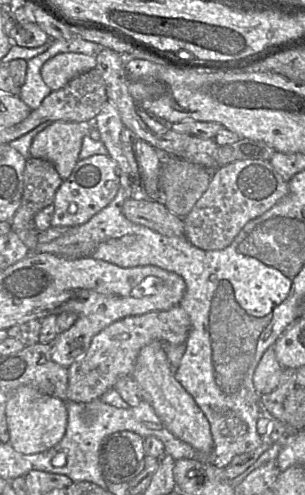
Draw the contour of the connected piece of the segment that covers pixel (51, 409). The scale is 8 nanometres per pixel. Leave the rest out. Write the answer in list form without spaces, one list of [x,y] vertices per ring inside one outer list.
[[[21,386],[7,401],[6,421],[9,443],[21,454],[36,454],[49,450],[64,437],[68,423],[67,402],[43,394],[30,386]]]

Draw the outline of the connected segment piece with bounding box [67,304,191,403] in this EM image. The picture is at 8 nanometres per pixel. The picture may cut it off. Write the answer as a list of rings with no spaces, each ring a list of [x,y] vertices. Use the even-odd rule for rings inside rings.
[[[180,305],[163,311],[127,316],[109,324],[91,340],[87,352],[68,368],[67,400],[88,403],[100,399],[117,381],[133,373],[140,350],[153,341],[179,345],[185,343],[191,322]]]

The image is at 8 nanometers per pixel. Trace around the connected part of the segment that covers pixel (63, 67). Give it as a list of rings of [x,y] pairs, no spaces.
[[[59,53],[43,64],[41,76],[48,87],[55,91],[63,88],[77,75],[94,69],[96,63],[96,56],[93,55]]]

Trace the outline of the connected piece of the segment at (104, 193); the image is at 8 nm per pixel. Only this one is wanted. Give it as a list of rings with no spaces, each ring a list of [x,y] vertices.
[[[109,155],[79,159],[70,176],[63,180],[55,193],[51,226],[74,227],[86,223],[112,201],[119,187],[118,164]]]

